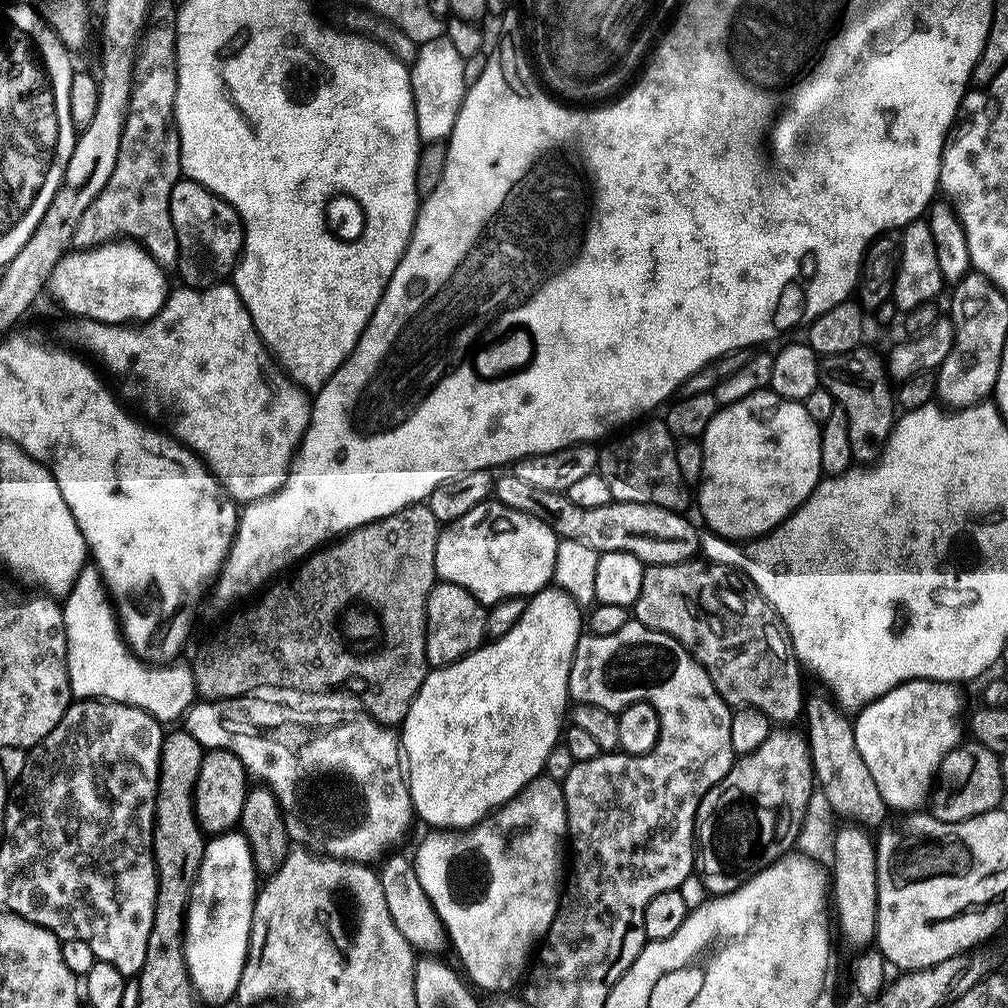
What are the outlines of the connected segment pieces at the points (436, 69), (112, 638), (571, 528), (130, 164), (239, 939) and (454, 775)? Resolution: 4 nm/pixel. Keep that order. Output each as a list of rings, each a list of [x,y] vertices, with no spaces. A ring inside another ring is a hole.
[[[447,35],[434,38],[430,42],[419,45],[416,49],[416,61],[410,66],[412,78],[412,97],[414,98],[414,110],[417,114],[417,134],[421,141],[433,140],[447,141],[454,130],[454,122],[460,113],[460,107],[464,101],[466,85],[464,82],[464,59],[454,50],[454,42],[448,40]]]
[[[86,566],[78,574],[74,586],[63,597],[64,633],[68,651],[68,677],[73,697],[82,700],[113,700],[119,704],[135,704],[143,712],[149,712],[158,721],[179,721],[197,699],[196,683],[192,669],[187,663],[173,663],[171,666],[149,666],[132,655],[124,642],[118,618],[110,605],[110,597],[104,587],[104,581],[95,567]]]
[[[508,474],[508,476],[497,475],[495,477],[494,496],[499,503],[510,506],[522,514],[530,514],[534,518],[546,522],[546,526],[550,526],[550,530],[556,533],[561,541],[578,543],[592,554],[622,552],[622,546],[626,546],[626,538],[648,540],[648,542],[654,542],[654,544],[670,544],[672,552],[674,552],[674,548],[680,550],[683,560],[693,559],[700,552],[701,533],[696,532],[695,526],[686,517],[679,516],[681,514],[679,511],[671,508],[663,508],[653,504],[639,504],[638,502],[622,502],[621,500],[606,506],[583,508],[582,506],[574,506],[574,502],[570,502],[567,494],[551,492],[550,490],[538,490],[538,486],[530,486],[530,482],[522,482],[522,478],[518,478],[515,474]]]
[[[156,24],[150,28],[139,41],[140,53],[134,56],[134,83],[138,90],[131,90],[134,108],[127,108],[134,118],[124,118],[114,172],[92,204],[86,206],[71,243],[83,250],[113,238],[133,238],[161,266],[169,266],[180,259],[178,238],[170,218],[170,190],[182,178],[180,134],[176,130],[176,53],[174,32],[169,25],[167,28]]]
[[[229,830],[216,834],[205,843],[204,861],[196,875],[196,884],[188,900],[188,915],[184,925],[184,961],[188,967],[188,977],[201,1001],[224,1004],[235,997],[236,987],[242,978],[244,963],[248,961],[248,939],[252,929],[252,907],[256,904],[258,873],[248,839],[239,830]]]
[[[549,586],[541,588],[535,596],[531,597],[524,604],[523,614],[516,619],[514,626],[509,632],[495,637],[491,642],[485,643],[481,647],[475,648],[469,656],[462,657],[456,664],[447,664],[444,668],[434,668],[429,671],[402,725],[402,731],[404,731],[404,736],[402,732],[402,760],[406,765],[406,779],[408,781],[412,806],[415,815],[419,819],[421,816],[426,823],[432,824],[428,826],[436,830],[443,830],[442,828],[457,828],[456,830],[463,830],[480,823],[485,816],[495,812],[497,808],[508,803],[509,800],[513,800],[527,784],[543,773],[544,763],[550,754],[550,750],[554,750],[554,746],[562,736],[562,725],[565,723],[566,709],[570,704],[568,694],[570,666],[574,658],[576,643],[579,642],[581,635],[581,605],[573,600],[569,592],[563,592],[560,588]]]

